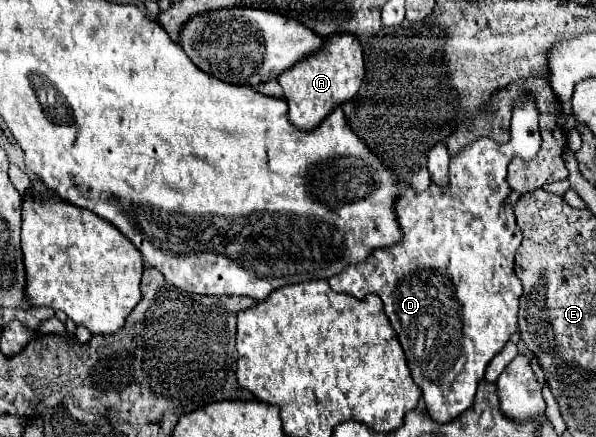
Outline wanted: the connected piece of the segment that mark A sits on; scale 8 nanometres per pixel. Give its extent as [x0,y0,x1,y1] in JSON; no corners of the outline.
[277,32,365,130]

